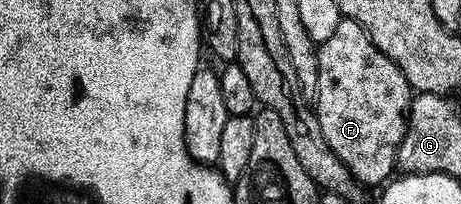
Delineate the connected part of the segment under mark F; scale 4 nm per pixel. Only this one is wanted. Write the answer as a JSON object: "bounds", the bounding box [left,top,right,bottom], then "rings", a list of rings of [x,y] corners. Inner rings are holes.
{"bounds":[312,17,412,187],"rings":[[[342,17],[336,32],[318,46],[318,67],[320,84],[312,106],[328,148],[340,156],[363,187],[381,187],[395,173],[398,149],[404,140],[412,97],[408,80],[395,62],[372,44],[366,29],[351,18]]]}

